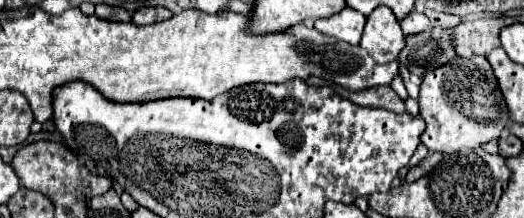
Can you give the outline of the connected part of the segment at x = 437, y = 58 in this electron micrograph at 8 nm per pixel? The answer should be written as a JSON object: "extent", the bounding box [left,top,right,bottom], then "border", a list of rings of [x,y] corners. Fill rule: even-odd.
{"extent":[399,28,455,76],"border":[[[427,28],[425,32],[405,38],[407,44],[399,54],[399,64],[405,66],[411,74],[423,76],[427,70],[439,68],[453,60],[455,50],[449,40],[449,34],[441,28]]]}

